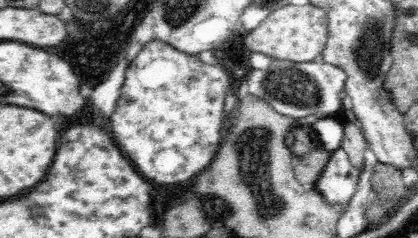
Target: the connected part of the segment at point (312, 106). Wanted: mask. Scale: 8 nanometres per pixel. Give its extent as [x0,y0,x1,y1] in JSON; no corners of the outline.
[243,58,346,119]

